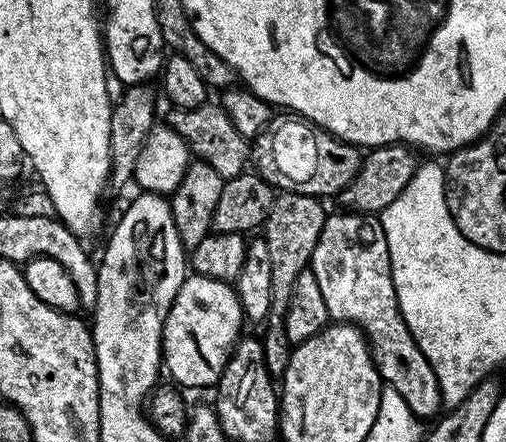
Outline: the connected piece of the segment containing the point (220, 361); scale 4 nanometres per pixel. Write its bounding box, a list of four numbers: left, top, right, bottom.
[162,273,243,388]

